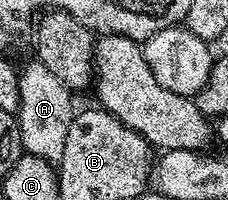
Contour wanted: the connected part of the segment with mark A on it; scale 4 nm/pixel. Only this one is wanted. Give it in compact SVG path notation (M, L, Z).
M31 61L20 71L20 109L18 118L22 145L25 152L34 157L42 157L47 163L59 164L62 149L66 149L66 133L70 129L70 121L74 114L72 107L73 92L69 91L46 65L39 61Z

